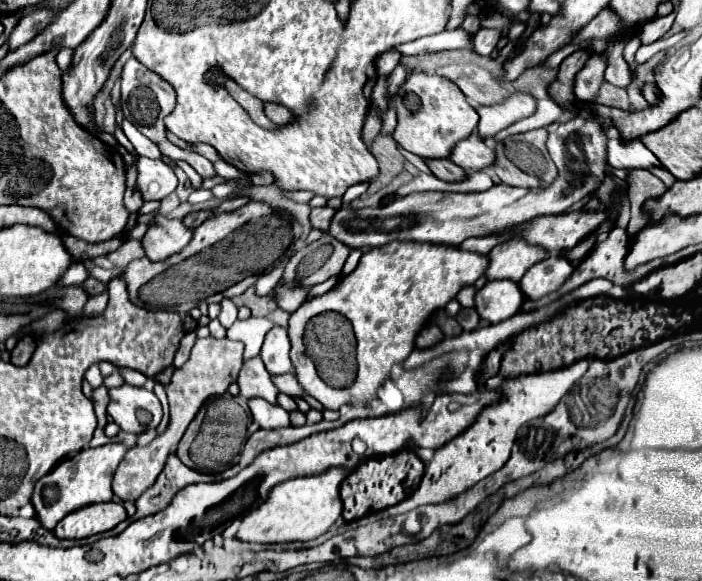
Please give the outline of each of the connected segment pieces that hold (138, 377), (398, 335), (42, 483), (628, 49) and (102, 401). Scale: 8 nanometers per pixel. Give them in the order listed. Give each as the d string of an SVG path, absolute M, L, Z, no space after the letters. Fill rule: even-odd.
M120 367L118 371L120 371L120 375L124 377L124 381L126 381L126 383L132 383L132 385L140 385L140 387L142 387L142 385L146 383L146 379L148 379L144 373L140 373L140 371L136 371L136 369Z
M388 243L382 247L368 249L358 267L346 275L336 287L320 297L312 297L302 303L302 307L290 315L288 321L288 337L292 341L290 359L294 365L294 373L302 389L318 399L326 409L338 411L344 403L350 403L352 397L360 401L376 399L376 389L390 377L390 369L394 363L404 361L414 349L414 337L428 321L434 309L446 307L450 299L456 297L460 287L472 285L478 277L484 275L486 255L476 255L470 251L462 251L448 245L436 243ZM324 311L342 313L354 327L354 335L358 341L356 359L358 359L358 375L356 381L346 389L334 389L326 385L314 369L314 363L304 351L302 333L304 325L310 317L320 315Z
M112 441L102 447L84 449L84 451L76 453L74 457L62 461L60 465L56 465L56 469L52 469L52 473L48 473L48 477L42 477L34 487L32 503L36 507L36 517L40 517L40 523L52 531L56 527L56 523L62 517L66 517L68 513L72 513L80 507L86 507L88 503L112 501L114 499L112 477L130 449L132 447L128 447L124 443Z
M637 35L632 37L630 41L628 41L624 47L623 56L626 59L627 63L630 65L630 70L632 71L632 76L635 76L635 70L637 67L637 63L635 61L635 53L638 48L641 46L640 39Z
M102 385L98 389L94 389L92 393L92 401L94 401L94 410L98 419L98 429L104 429L107 424L107 410L106 405L108 405L108 389Z

